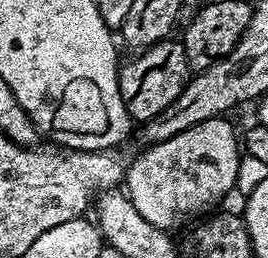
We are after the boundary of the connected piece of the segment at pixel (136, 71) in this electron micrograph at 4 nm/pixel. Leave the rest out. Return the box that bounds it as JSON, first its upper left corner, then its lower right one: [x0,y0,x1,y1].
[119,39,189,122]

